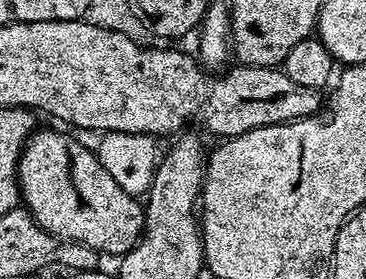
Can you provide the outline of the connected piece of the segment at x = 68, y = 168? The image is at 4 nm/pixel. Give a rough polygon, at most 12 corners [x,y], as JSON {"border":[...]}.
{"border":[[39,129],[19,156],[35,224],[114,257],[144,204],[92,148]]}

